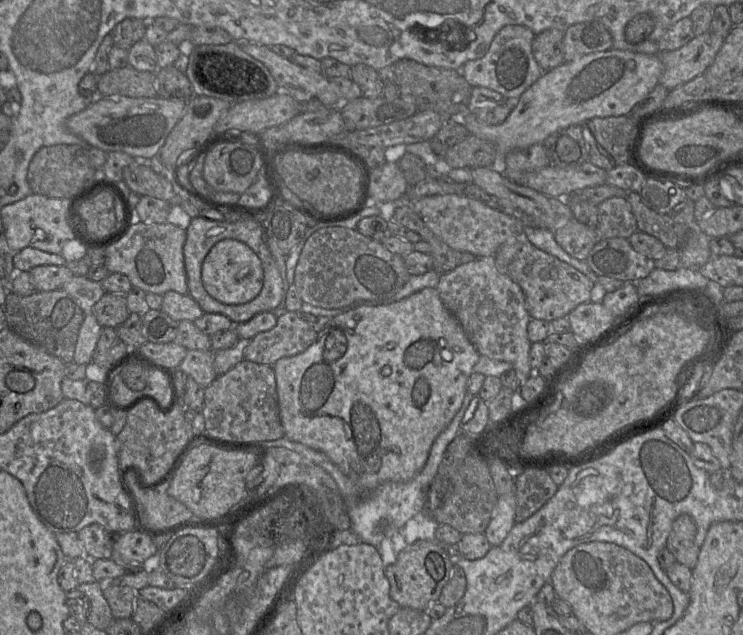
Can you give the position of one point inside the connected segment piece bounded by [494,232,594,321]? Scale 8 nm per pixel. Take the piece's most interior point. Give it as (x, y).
(552, 288)

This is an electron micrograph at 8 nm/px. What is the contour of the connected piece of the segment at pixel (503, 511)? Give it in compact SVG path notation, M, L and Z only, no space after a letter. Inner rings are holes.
M514 491L498 496L485 535L492 546L499 546L515 522L516 494Z

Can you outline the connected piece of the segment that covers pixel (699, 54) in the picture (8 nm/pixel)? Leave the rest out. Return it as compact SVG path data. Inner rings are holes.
M709 31L695 36L684 46L660 52L663 72L659 84L669 90L704 74L724 43L724 37Z

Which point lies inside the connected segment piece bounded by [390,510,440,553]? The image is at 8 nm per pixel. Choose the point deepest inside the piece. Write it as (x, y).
(422, 526)

